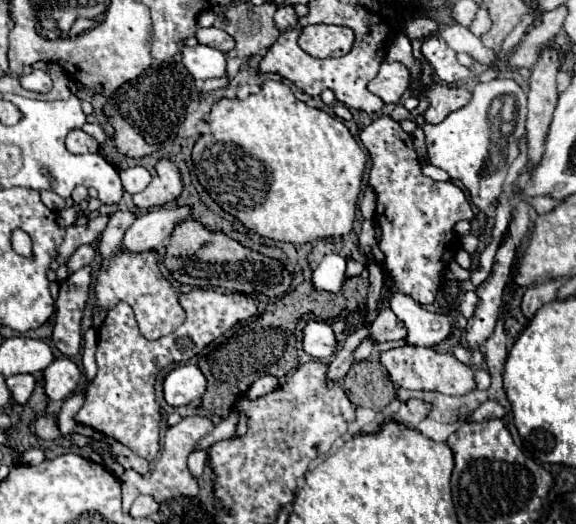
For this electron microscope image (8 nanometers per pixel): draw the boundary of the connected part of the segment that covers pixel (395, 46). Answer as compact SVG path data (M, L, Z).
M394 35L386 47L386 61L400 61L410 67L412 75L418 77L422 73L422 63L412 55L412 45L406 35Z

